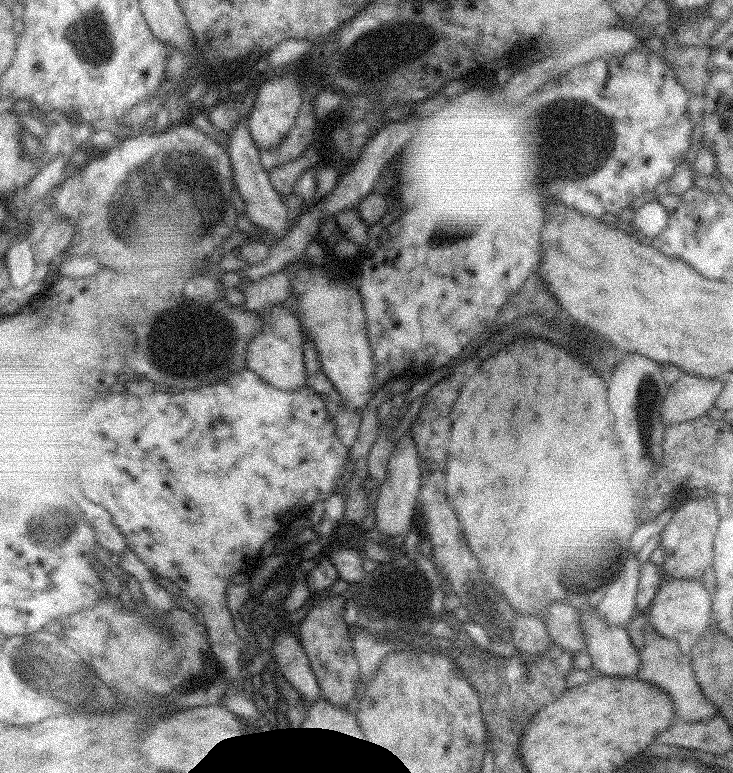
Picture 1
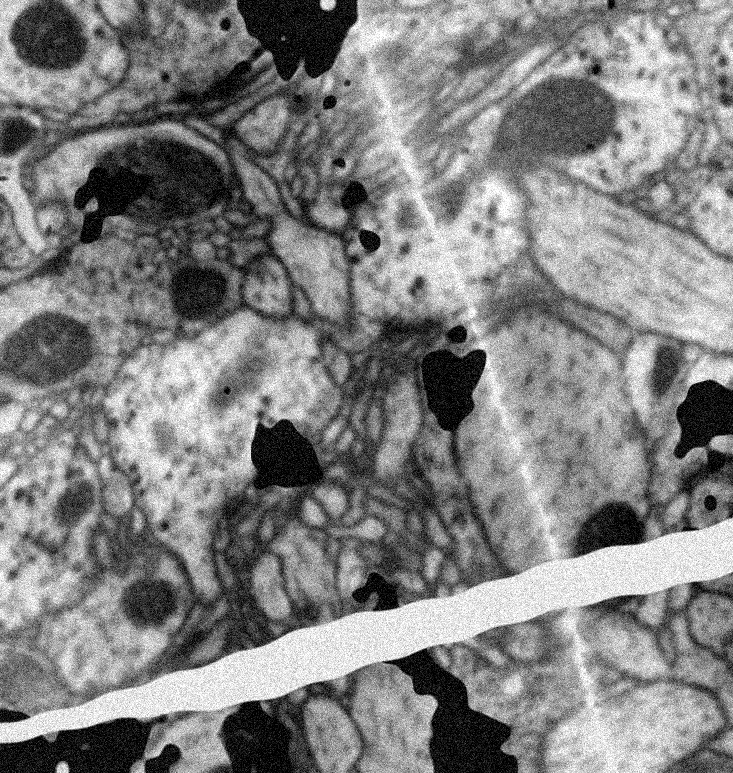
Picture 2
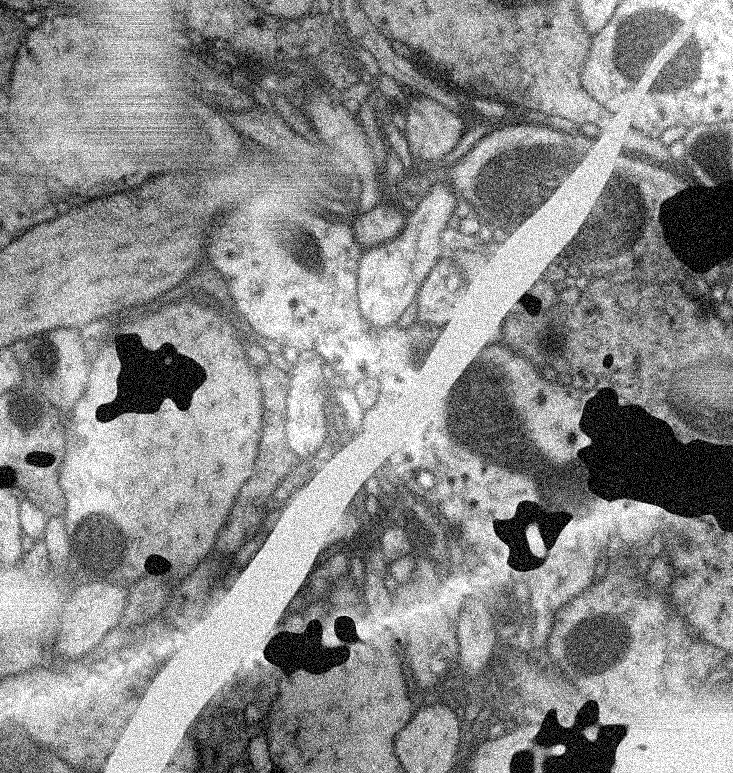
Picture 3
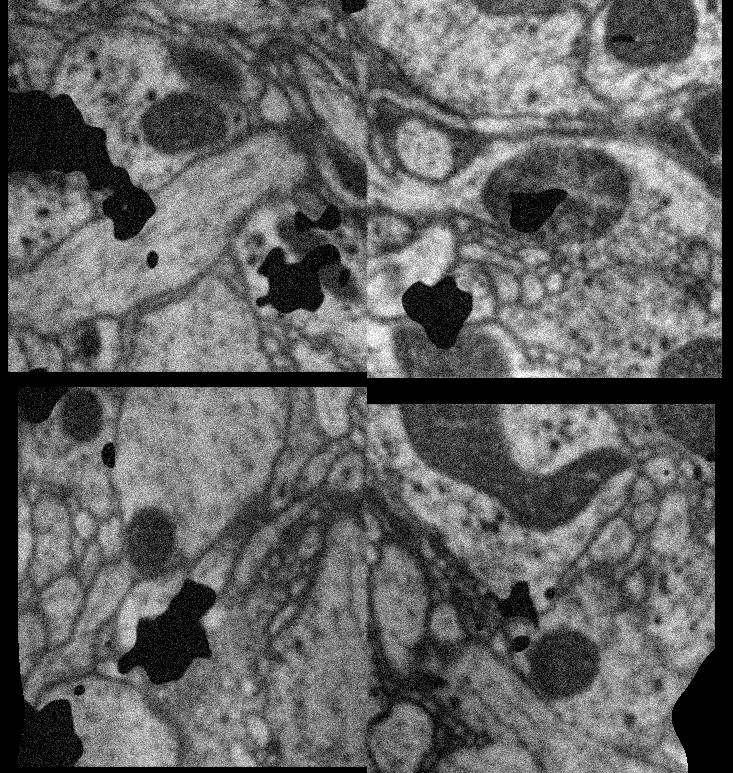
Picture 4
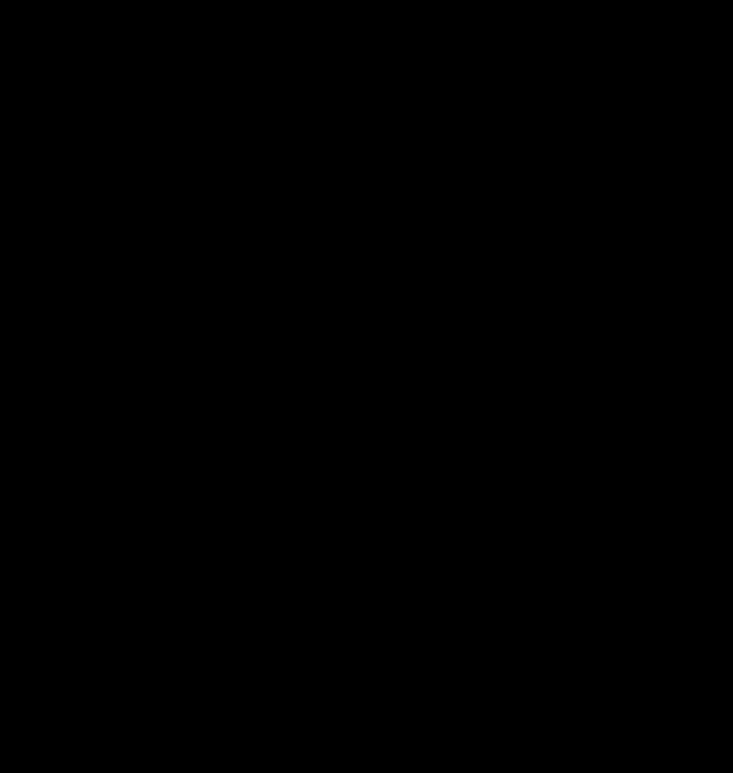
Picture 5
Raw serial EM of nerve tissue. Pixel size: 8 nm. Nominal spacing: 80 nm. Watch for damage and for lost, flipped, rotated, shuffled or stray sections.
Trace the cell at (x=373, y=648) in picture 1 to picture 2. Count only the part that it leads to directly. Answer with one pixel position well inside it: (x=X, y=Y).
(x=351, y=566)

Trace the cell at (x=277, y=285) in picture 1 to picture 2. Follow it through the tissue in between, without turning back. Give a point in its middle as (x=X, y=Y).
(x=241, y=251)

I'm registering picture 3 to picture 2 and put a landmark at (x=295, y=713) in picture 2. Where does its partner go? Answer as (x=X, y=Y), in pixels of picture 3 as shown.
(x=468, y=729)

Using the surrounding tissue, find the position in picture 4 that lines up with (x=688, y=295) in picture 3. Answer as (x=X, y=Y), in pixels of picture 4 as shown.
(x=671, y=276)

